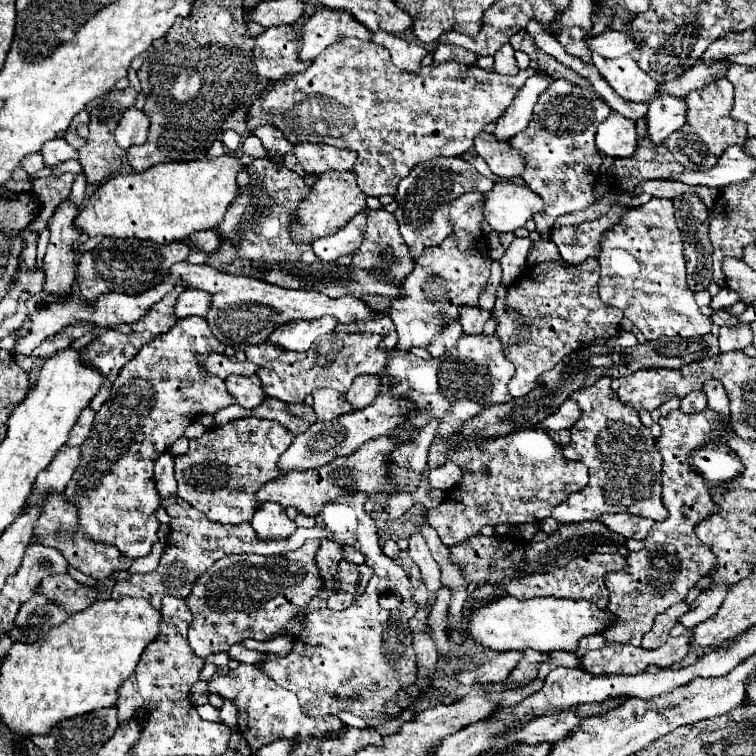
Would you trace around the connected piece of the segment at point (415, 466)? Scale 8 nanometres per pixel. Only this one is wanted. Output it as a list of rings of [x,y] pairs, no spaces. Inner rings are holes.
[[[434,420],[429,424],[426,424],[420,434],[416,436],[416,442],[414,444],[408,444],[408,446],[402,446],[402,448],[396,448],[392,454],[390,454],[390,460],[392,464],[400,466],[400,468],[410,468],[414,472],[426,472],[428,470],[428,448],[434,440],[434,434],[438,429],[439,422]]]

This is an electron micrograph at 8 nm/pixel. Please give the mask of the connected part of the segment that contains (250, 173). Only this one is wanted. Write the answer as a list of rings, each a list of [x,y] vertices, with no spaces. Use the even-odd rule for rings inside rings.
[[[256,158],[250,166],[246,166],[238,174],[240,196],[236,202],[226,210],[224,222],[218,226],[222,234],[222,246],[210,256],[206,264],[240,276],[262,276],[264,264],[276,264],[282,260],[290,262],[316,262],[312,246],[294,246],[290,242],[290,218],[298,208],[298,202],[310,192],[304,178],[294,174],[284,166],[276,166],[268,158]],[[250,262],[258,264],[260,268],[252,268]]]

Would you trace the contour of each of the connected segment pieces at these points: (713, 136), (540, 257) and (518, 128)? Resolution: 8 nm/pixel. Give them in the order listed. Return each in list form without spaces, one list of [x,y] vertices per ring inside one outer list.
[[[718,78],[718,82],[692,90],[684,100],[686,100],[686,124],[666,138],[666,146],[676,158],[676,162],[680,162],[686,170],[710,170],[710,166],[718,162],[726,146],[742,144],[746,140],[746,124],[736,122],[730,116],[730,108],[734,104],[732,84],[726,78]]]
[[[534,240],[530,252],[528,252],[528,258],[526,258],[530,264],[538,264],[538,262],[546,262],[546,260],[562,260],[558,256],[558,250],[554,250],[554,242],[552,240]]]
[[[544,72],[534,74],[534,78],[528,78],[524,88],[518,92],[518,98],[514,98],[514,102],[510,104],[510,110],[506,110],[502,118],[498,118],[494,128],[494,138],[498,138],[500,142],[506,142],[514,134],[522,132],[530,122],[530,112],[534,108],[534,102],[548,88],[552,80],[554,78]]]

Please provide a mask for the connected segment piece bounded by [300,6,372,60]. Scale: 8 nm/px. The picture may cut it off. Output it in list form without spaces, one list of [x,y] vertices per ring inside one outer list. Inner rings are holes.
[[[320,8],[302,28],[302,50],[300,60],[314,60],[322,54],[330,44],[338,42],[344,36],[356,36],[360,40],[372,40],[372,32],[368,32],[358,20],[346,10]]]

